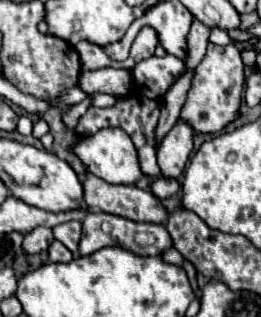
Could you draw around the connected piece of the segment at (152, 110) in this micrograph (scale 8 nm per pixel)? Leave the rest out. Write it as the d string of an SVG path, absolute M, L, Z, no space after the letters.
M128 96L128 98L116 102L110 108L90 106L88 112L78 120L76 132L80 136L92 136L92 134L96 134L102 128L110 128L110 126L122 128L132 138L132 142L134 142L134 146L138 150L142 172L148 174L148 176L152 176L152 178L158 178L160 176L160 168L158 168L158 162L156 162L156 134L154 134L158 118L160 118L160 102L150 100L146 96Z

